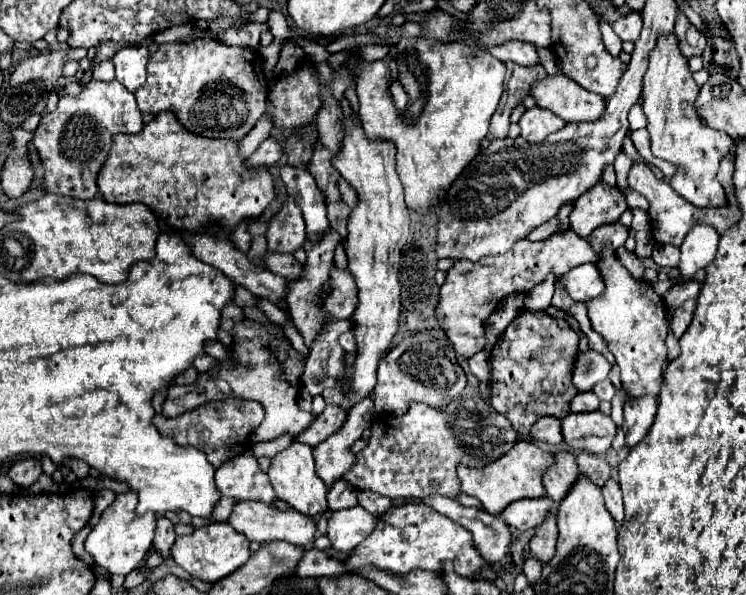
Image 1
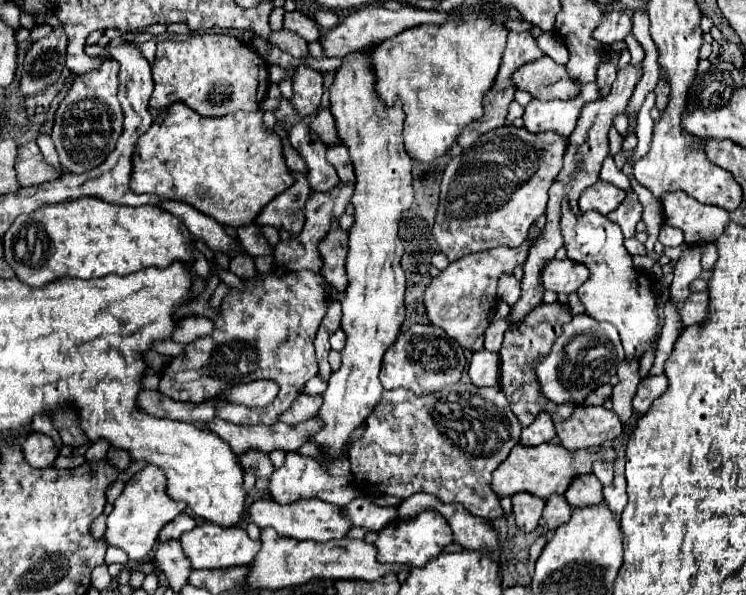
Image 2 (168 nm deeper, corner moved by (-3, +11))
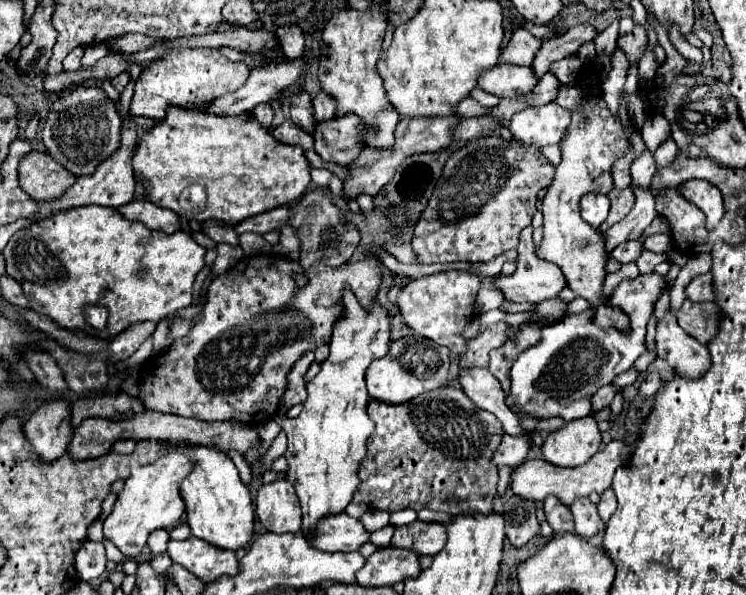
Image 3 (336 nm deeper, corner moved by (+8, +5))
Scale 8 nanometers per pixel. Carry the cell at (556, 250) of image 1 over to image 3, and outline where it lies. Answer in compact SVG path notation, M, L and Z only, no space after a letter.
M444 271L430 277L420 277L410 281L398 293L398 309L406 321L406 325L420 337L428 337L444 347L448 347L454 355L460 355L466 349L466 339L462 337L464 327L474 317L474 297L478 293L476 275L468 271Z

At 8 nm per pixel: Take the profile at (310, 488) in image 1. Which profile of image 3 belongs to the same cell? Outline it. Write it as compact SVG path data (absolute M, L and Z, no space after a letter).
M278 479L262 485L256 495L256 515L266 531L298 533L302 527L302 511L292 483Z

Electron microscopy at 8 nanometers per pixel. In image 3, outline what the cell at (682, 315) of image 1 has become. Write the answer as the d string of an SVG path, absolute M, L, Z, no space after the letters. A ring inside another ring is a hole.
M684 301L680 313L678 313L678 325L698 339L700 343L710 343L718 331L720 331L720 319L722 313L714 303L694 303ZM704 311L708 311L708 317L704 317Z

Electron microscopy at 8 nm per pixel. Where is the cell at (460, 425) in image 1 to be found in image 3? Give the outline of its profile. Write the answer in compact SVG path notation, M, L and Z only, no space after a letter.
M440 387L412 399L412 403L400 403L396 407L370 399L368 415L376 423L376 429L368 437L366 455L360 461L360 485L354 493L354 503L364 503L370 509L390 513L400 509L420 511L424 507L444 511L448 515L458 515L462 511L480 511L488 515L492 511L498 469L490 459L502 441L502 423L492 413L478 409L462 389Z

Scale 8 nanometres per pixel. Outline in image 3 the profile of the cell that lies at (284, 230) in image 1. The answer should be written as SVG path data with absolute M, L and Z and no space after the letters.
M282 205L282 207L276 207L272 211L266 211L266 213L260 213L260 215L254 215L254 217L248 217L244 221L240 221L234 231L238 235L246 233L246 231L254 231L254 233L268 233L268 231L276 231L276 229L282 229L288 221L288 205Z

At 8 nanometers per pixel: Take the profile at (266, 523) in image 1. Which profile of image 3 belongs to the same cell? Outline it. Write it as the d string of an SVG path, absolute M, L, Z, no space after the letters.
M346 513L324 517L318 523L316 535L308 537L308 543L320 551L358 551L370 541L370 533L364 529L360 519L348 517Z

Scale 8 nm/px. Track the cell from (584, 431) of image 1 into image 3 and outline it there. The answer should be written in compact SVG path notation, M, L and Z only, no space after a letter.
M582 417L550 433L542 445L542 455L544 461L556 467L578 467L592 459L600 441L602 435L594 417Z

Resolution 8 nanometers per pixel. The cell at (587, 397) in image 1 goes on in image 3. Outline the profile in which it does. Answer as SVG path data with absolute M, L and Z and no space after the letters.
M616 385L600 387L600 391L596 391L596 395L592 397L592 407L594 407L594 411L600 411L600 409L608 407L608 405L612 403L616 391L620 391L620 387L616 387Z

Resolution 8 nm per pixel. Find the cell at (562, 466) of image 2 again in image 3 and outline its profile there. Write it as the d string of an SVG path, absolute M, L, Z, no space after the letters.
M612 441L604 451L598 451L588 463L574 467L574 469L562 469L556 465L550 465L548 461L528 461L522 463L520 467L514 469L512 475L512 491L524 499L544 499L546 495L556 495L562 503L572 505L574 499L580 497L588 497L590 493L598 493L602 495L604 489L610 489L612 485L612 477L616 473L618 467L624 467L630 463L630 455L632 455L632 447L626 445L624 441Z

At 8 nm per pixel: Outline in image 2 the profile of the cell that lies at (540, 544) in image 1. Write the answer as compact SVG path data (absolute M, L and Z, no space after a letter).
M551 495L543 509L543 523L547 525L547 529L553 531L569 519L569 513L571 505L567 505L567 499L563 495Z

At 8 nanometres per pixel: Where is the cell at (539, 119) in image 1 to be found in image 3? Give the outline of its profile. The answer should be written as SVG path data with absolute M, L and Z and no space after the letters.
M548 103L544 107L528 107L516 113L510 119L508 129L512 131L514 139L526 145L546 147L560 143L568 125L570 125L570 111L556 103Z

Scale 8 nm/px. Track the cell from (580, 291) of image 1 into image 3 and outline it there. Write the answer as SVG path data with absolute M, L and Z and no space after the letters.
M532 227L524 229L520 233L520 245L518 245L518 267L512 275L498 275L494 279L494 289L498 289L506 301L512 303L540 303L544 299L558 297L558 293L566 287L566 279L560 271L560 267L546 263L536 257L534 253L534 243L532 243Z

